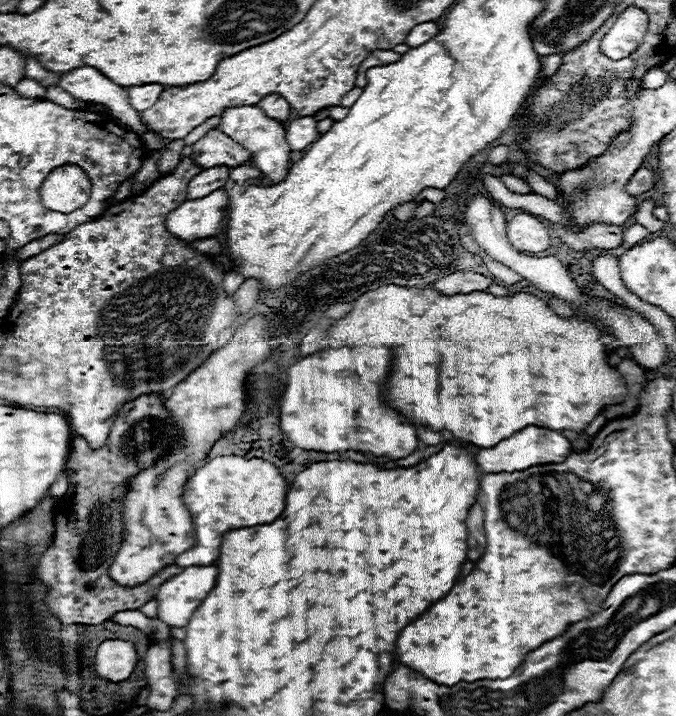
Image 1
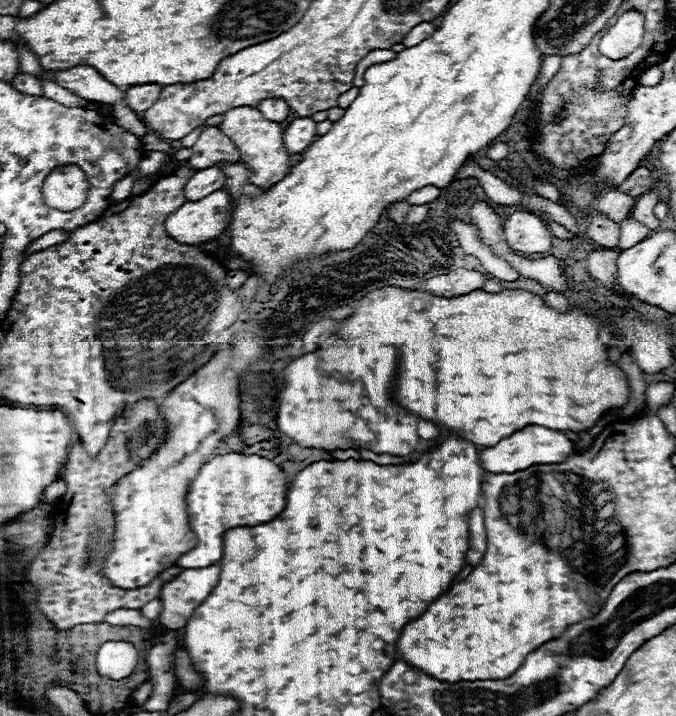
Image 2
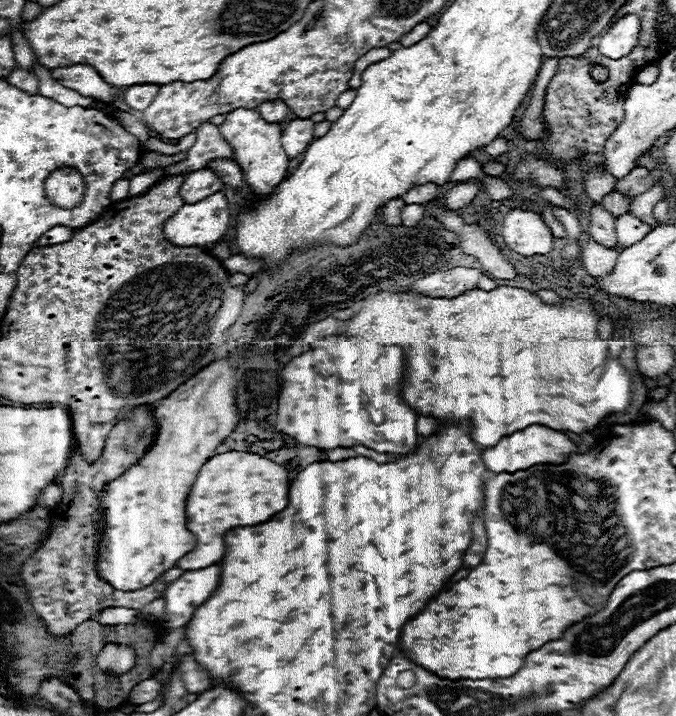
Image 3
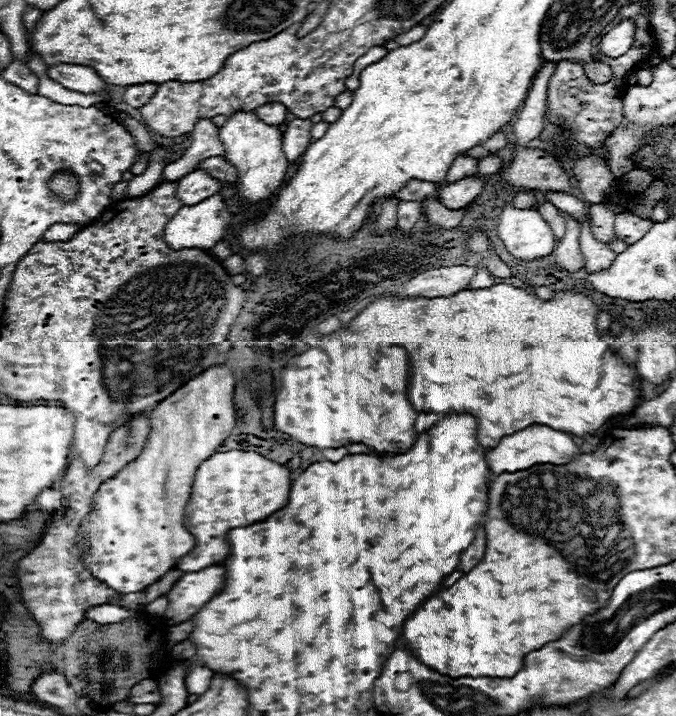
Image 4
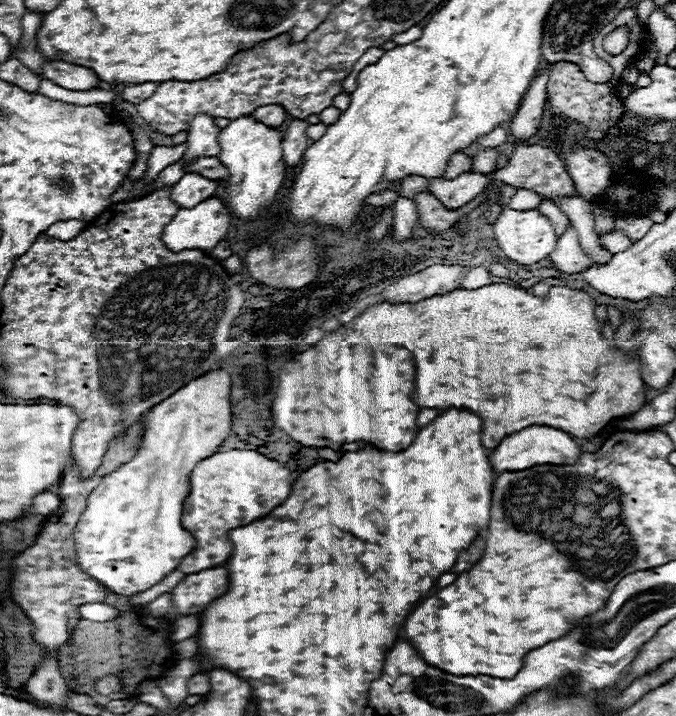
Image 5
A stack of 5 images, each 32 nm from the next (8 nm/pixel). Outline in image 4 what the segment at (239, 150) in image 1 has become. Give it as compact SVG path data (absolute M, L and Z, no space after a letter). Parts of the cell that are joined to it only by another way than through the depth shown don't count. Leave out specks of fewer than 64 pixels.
M204 118L192 130L192 146L184 152L184 156L180 160L176 160L164 168L162 182L178 180L182 176L190 174L192 170L196 170L202 160L212 158L212 156L222 156L224 152L226 152L226 148L220 142L218 126L214 126L212 120Z

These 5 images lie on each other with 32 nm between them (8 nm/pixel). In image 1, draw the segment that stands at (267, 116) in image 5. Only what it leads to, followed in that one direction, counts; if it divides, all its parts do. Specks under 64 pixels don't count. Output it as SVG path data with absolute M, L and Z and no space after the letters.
M268 94L264 96L258 106L262 106L262 110L266 110L266 114L274 120L286 122L290 116L290 104L280 96L280 94Z

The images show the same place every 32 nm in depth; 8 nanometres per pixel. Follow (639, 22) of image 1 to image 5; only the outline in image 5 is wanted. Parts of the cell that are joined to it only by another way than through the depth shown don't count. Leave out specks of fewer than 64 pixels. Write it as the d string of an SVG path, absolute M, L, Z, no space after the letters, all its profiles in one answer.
M620 26L616 28L614 32L610 32L606 38L604 38L604 50L612 56L616 54L622 54L626 50L630 42L630 28L628 26Z

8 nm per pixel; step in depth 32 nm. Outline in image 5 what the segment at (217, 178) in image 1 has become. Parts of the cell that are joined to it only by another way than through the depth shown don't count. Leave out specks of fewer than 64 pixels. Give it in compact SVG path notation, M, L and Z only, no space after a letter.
M190 172L180 178L172 194L174 194L174 202L178 202L180 208L186 208L186 206L196 206L198 202L210 198L216 192L216 188L218 188L216 180Z

